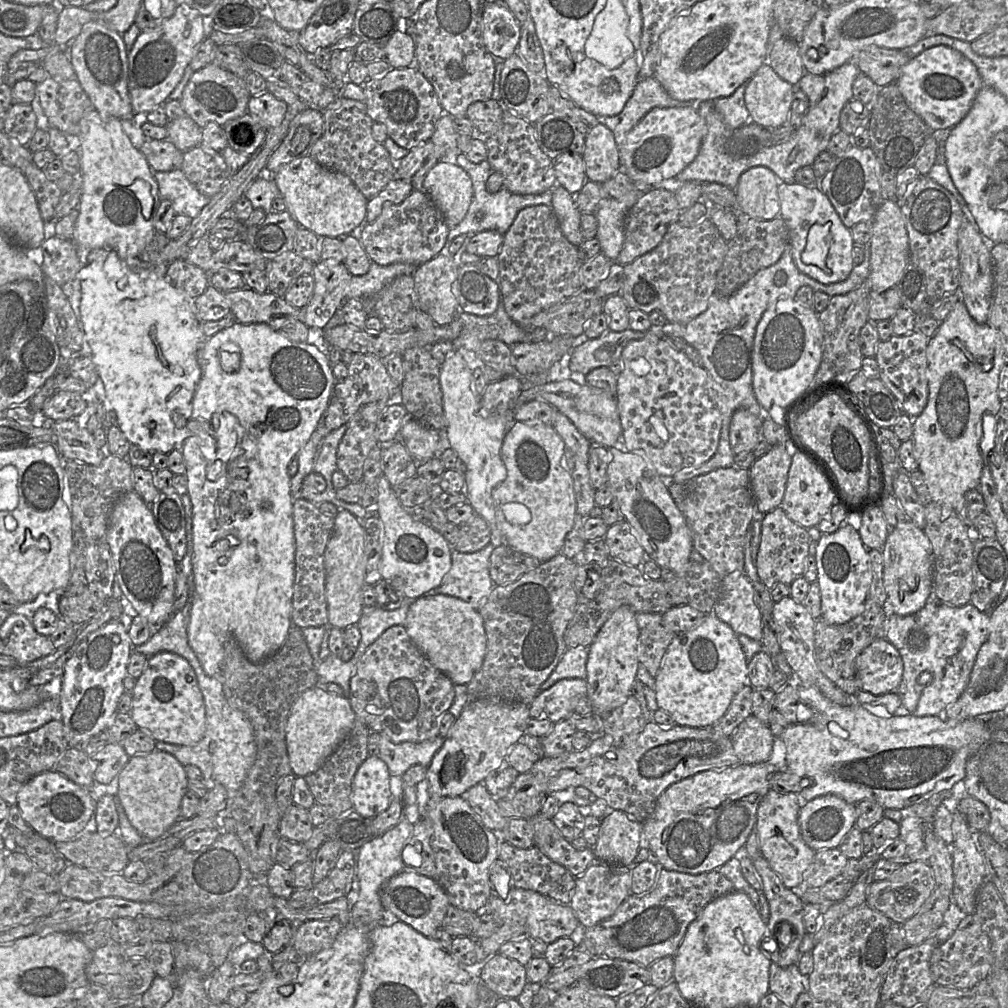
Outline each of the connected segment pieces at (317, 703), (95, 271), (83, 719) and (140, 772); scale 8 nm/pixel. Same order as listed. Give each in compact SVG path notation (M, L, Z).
M315 686L304 691L294 702L286 724L286 747L292 773L296 777L305 777L317 771L348 736L355 720L356 715L349 700L344 696L330 693L321 686Z
M111 247L96 249L97 257L75 277L81 287L78 318L106 398L116 413L117 426L131 444L143 450L164 454L180 450L184 440L194 433L190 421L188 426L177 428L171 414L178 410L191 418L192 398L201 376L198 351L205 340L195 315L195 298L179 291L153 270L130 268Z
M112 619L99 627L97 630L90 633L86 638L84 638L80 644L77 646L73 655L68 658L63 666L62 677L62 686L60 692L60 713L61 713L61 721L64 725L65 736L68 741L69 747L81 749L81 747L95 734L104 731L107 726L110 724L114 714L118 712L117 703L119 701L120 696L124 693L123 687L123 679L127 675L127 664L129 661L129 657L131 655L133 644L130 641L128 632L126 628L117 620Z
M153 749L130 757L118 775L117 797L131 825L151 842L162 837L180 818L181 801L188 790L184 766L171 754Z

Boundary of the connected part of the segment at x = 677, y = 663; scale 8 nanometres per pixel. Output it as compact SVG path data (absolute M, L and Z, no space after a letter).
M714 614L705 615L698 626L685 633L677 634L668 647L655 677L654 691L658 707L669 714L678 726L711 728L726 714L736 694L744 686L749 685L747 665L738 635Z

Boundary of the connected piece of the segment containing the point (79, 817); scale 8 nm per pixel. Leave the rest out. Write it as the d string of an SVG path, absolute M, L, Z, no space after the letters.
M49 770L32 777L17 793L17 806L24 821L39 835L53 842L66 842L80 836L90 818L95 815L97 801L95 801L89 790L75 784L67 777Z

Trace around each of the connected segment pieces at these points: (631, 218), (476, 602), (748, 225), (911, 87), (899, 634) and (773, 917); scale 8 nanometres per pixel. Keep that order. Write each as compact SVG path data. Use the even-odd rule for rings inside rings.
M649 188L629 209L624 220L624 242L617 263L626 265L652 251L662 241L669 226L678 222L680 207L672 191L664 188Z
M492 543L473 553L451 552L451 568L442 583L421 597L448 595L459 598L479 610L483 601L496 586L489 574Z
M744 213L737 216L737 232L735 237L727 242L727 253L716 276L715 294L727 298L735 293L759 270L775 264L789 243L787 226L780 215L772 220L756 220Z
M931 47L902 68L895 82L908 106L934 130L952 129L967 115L983 86L975 65L962 53L950 47Z
M932 591L922 609L914 614L900 616L888 613L885 622L885 636L899 652L903 661L902 680L895 690L899 695L902 707L909 713L918 717L943 716L946 708L957 701L964 692L970 678L977 654L987 640L990 614L980 612L972 603L962 607L954 607L944 603ZM923 672L930 672L933 681L930 685L922 687L918 678Z
M761 856L753 860L753 865L761 877L763 893L769 903L769 920L764 936L760 941L761 951L770 958L772 963L780 967L788 967L797 964L801 956L800 945L806 934L804 927L804 903L789 888L781 878L771 869L767 860Z

